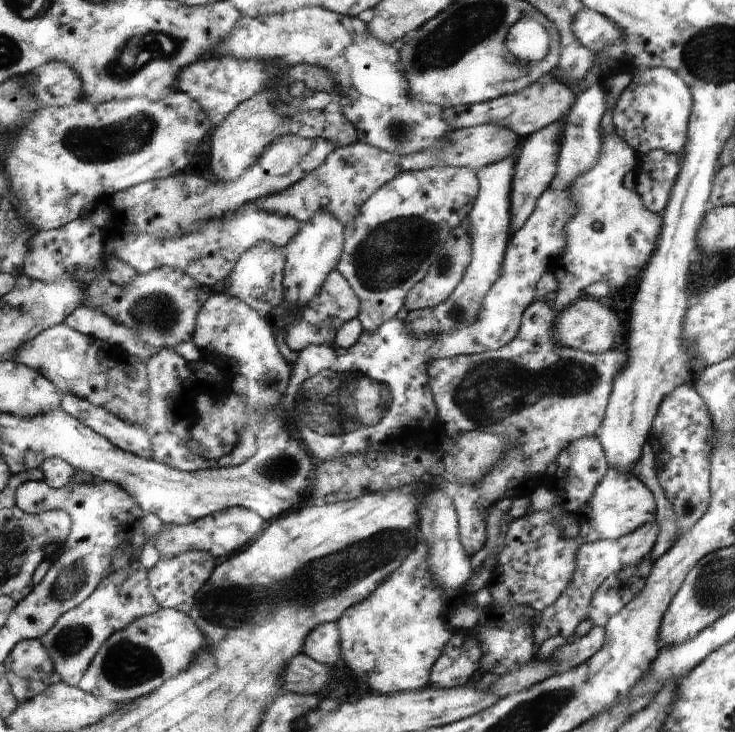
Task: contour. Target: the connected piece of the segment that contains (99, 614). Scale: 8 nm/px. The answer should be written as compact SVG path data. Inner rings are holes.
M118 554L118 566L114 574L102 582L102 590L88 601L64 614L58 624L44 638L44 646L50 652L57 669L57 677L69 685L78 687L86 676L102 646L113 634L128 628L138 618L156 614L162 605L154 598L148 570L130 558L130 554Z

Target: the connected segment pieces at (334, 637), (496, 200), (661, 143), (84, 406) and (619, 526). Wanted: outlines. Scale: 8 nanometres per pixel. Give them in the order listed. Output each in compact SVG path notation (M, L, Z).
M336 623L320 626L314 630L314 634L310 634L310 646L306 646L306 654L310 654L310 658L316 662L332 667L340 658L341 644L338 644L338 638L341 638L341 632L338 632Z
M508 156L500 162L487 164L477 170L477 178L480 180L480 192L477 193L476 204L472 212L466 218L466 226L470 230L470 240L473 243L472 260L465 276L444 302L431 309L418 309L410 311L403 320L406 330L416 338L432 336L432 334L444 334L460 328L468 328L476 322L478 310L482 308L482 301L494 282L501 277L502 265L505 264L505 254L508 252L509 239L512 237L512 184L516 173L515 156Z
M665 66L635 69L631 81L620 96L612 111L613 124L618 138L641 154L650 150L665 150L666 154L683 154L689 137L690 114L694 100L689 86L681 75Z
M71 394L64 396L62 408L72 416L82 419L82 422L86 422L88 426L92 426L116 446L122 446L124 450L130 450L140 458L150 460L154 458L152 438L146 434L144 428L134 426L106 408Z
M610 468L600 480L588 504L571 514L578 522L581 542L597 540L614 540L633 533L648 522L656 520L656 498L638 477L630 471L620 472Z

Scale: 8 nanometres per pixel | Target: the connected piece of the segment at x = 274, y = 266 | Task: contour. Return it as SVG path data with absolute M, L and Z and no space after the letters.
M270 242L260 244L258 248L254 246L254 250L246 250L234 265L233 272L230 274L230 282L225 282L223 291L230 296L240 298L260 316L268 316L284 300L285 252L285 248L274 248Z

